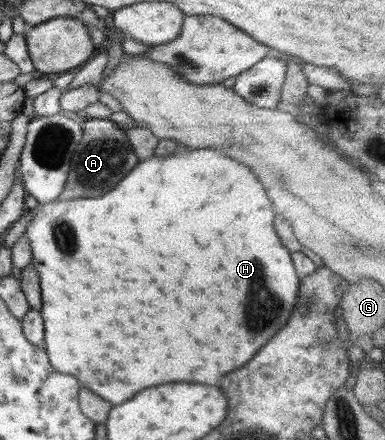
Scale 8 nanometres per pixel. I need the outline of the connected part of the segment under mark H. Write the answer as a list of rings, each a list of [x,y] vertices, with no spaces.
[[[190,150],[185,156],[153,156],[139,161],[111,192],[105,192],[99,198],[74,198],[66,201],[55,199],[53,202],[39,203],[32,210],[33,219],[25,228],[24,238],[32,248],[33,268],[40,278],[40,313],[44,324],[44,349],[49,362],[55,370],[77,378],[81,387],[88,388],[112,405],[133,398],[143,388],[165,382],[217,384],[221,374],[247,364],[255,352],[287,324],[299,298],[301,279],[293,266],[290,250],[285,248],[275,232],[271,220],[277,214],[261,182],[245,164],[239,164],[215,150]]]

